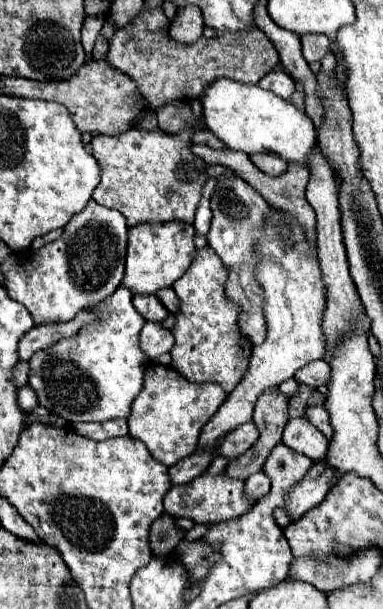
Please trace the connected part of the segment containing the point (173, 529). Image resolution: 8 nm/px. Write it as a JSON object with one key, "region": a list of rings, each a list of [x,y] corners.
{"region":[[[168,515],[158,517],[150,527],[150,548],[154,555],[168,555],[180,543],[185,532]]]}

